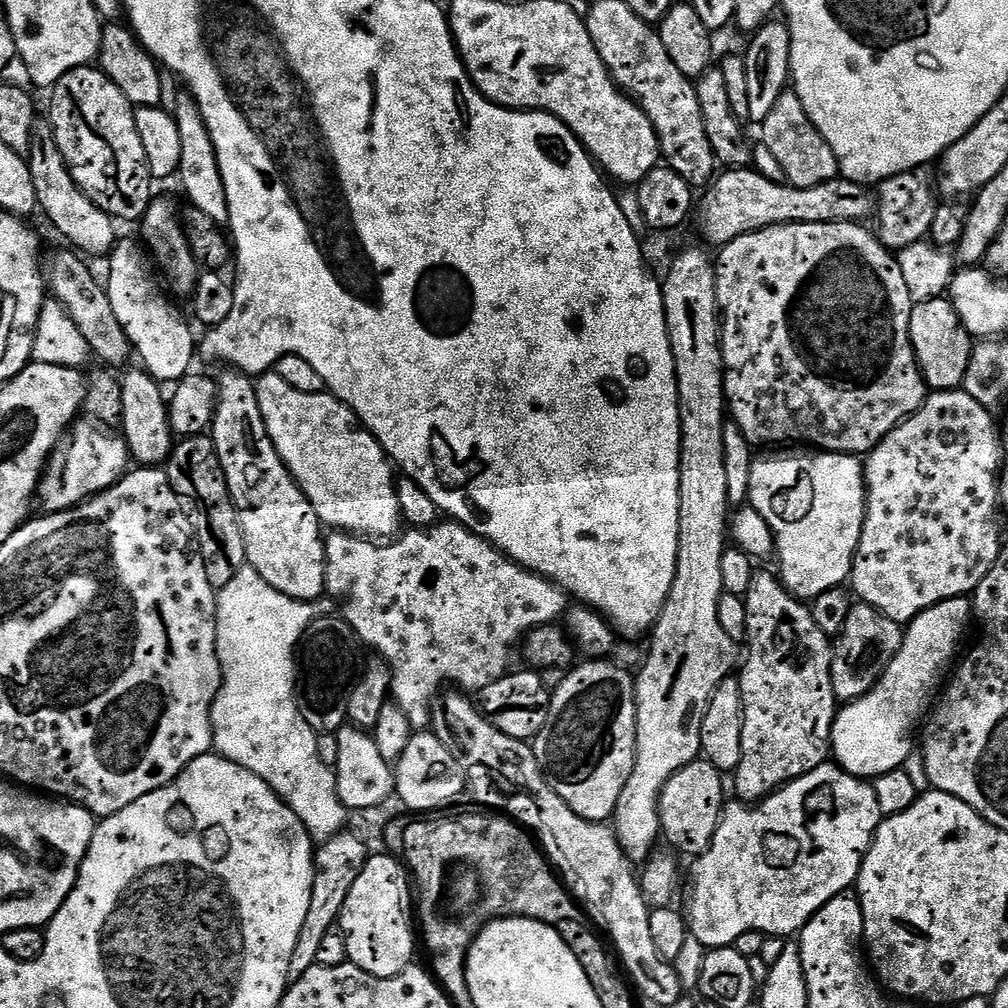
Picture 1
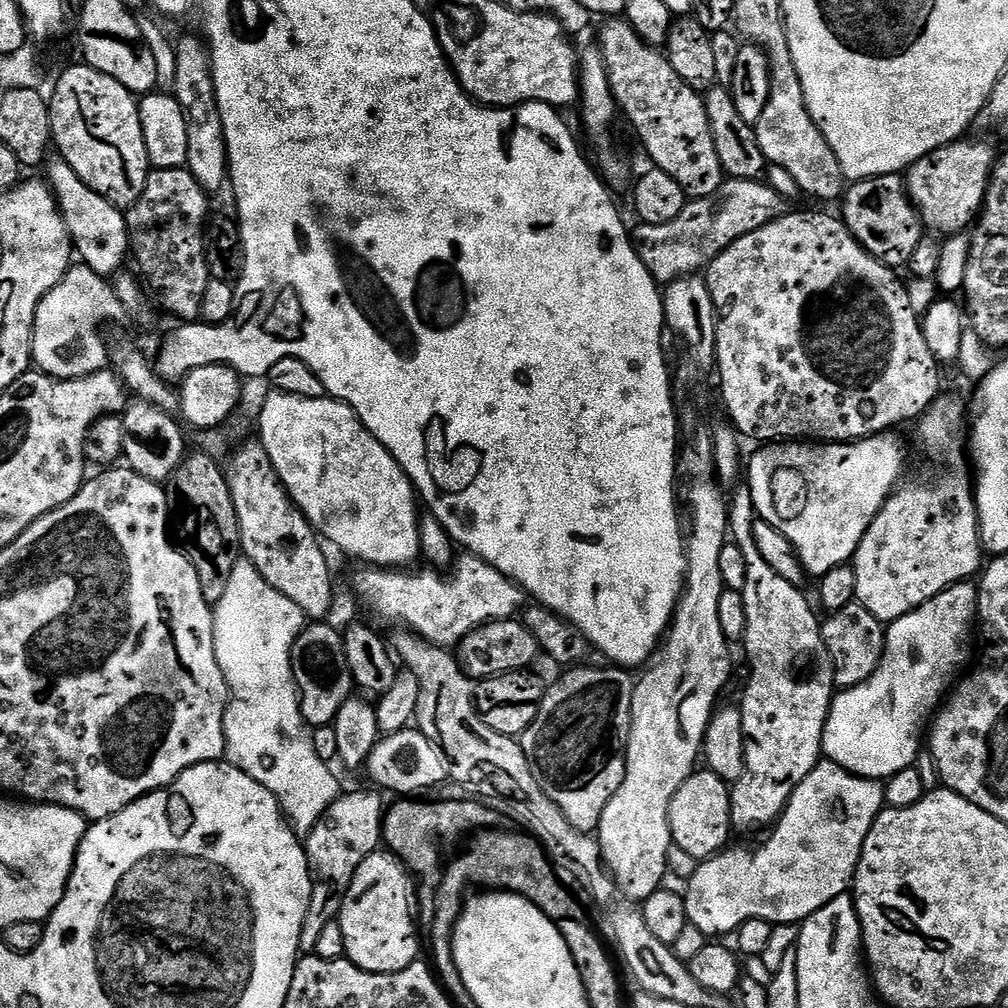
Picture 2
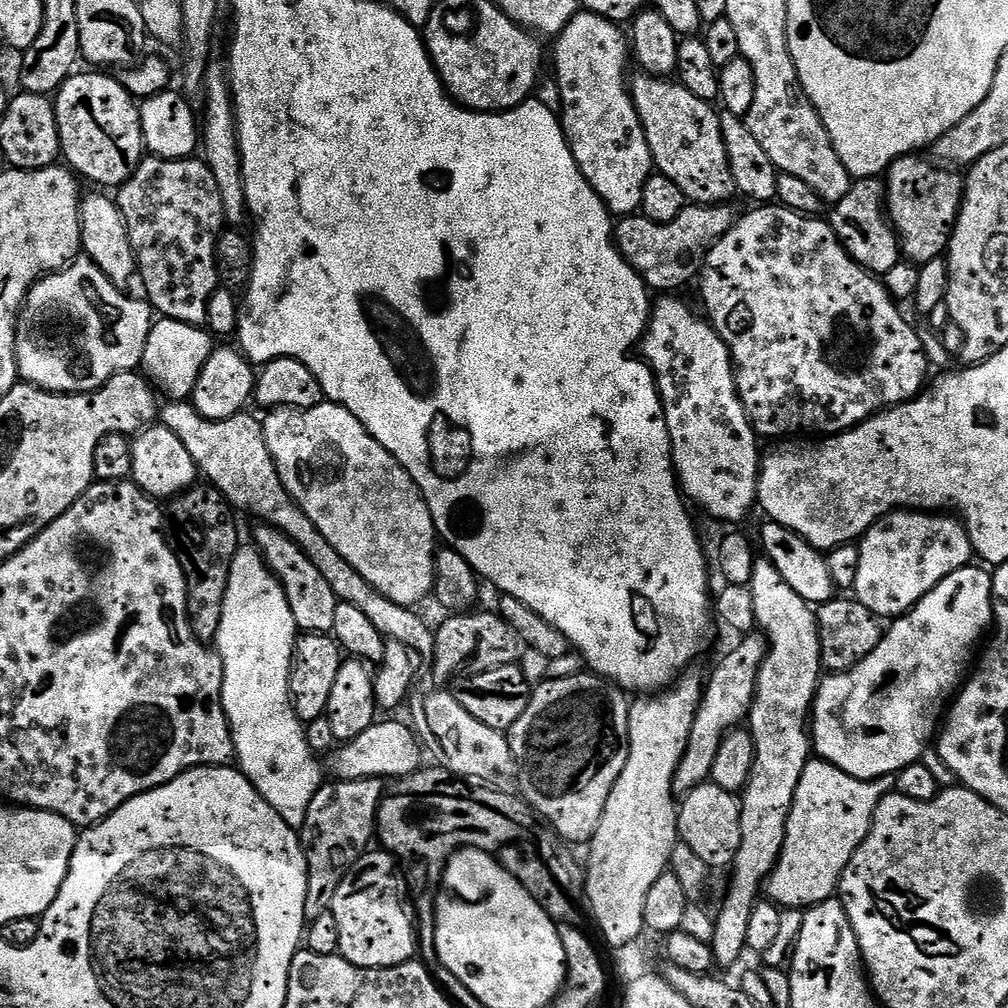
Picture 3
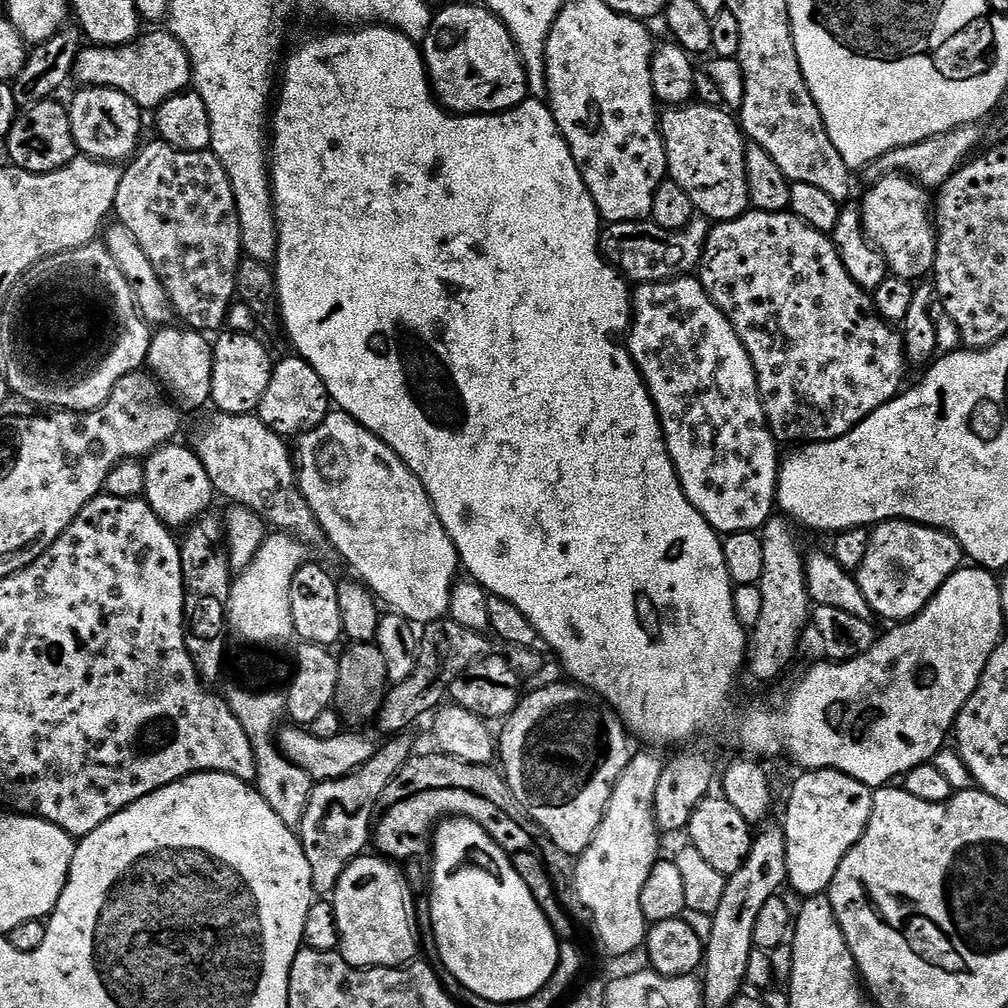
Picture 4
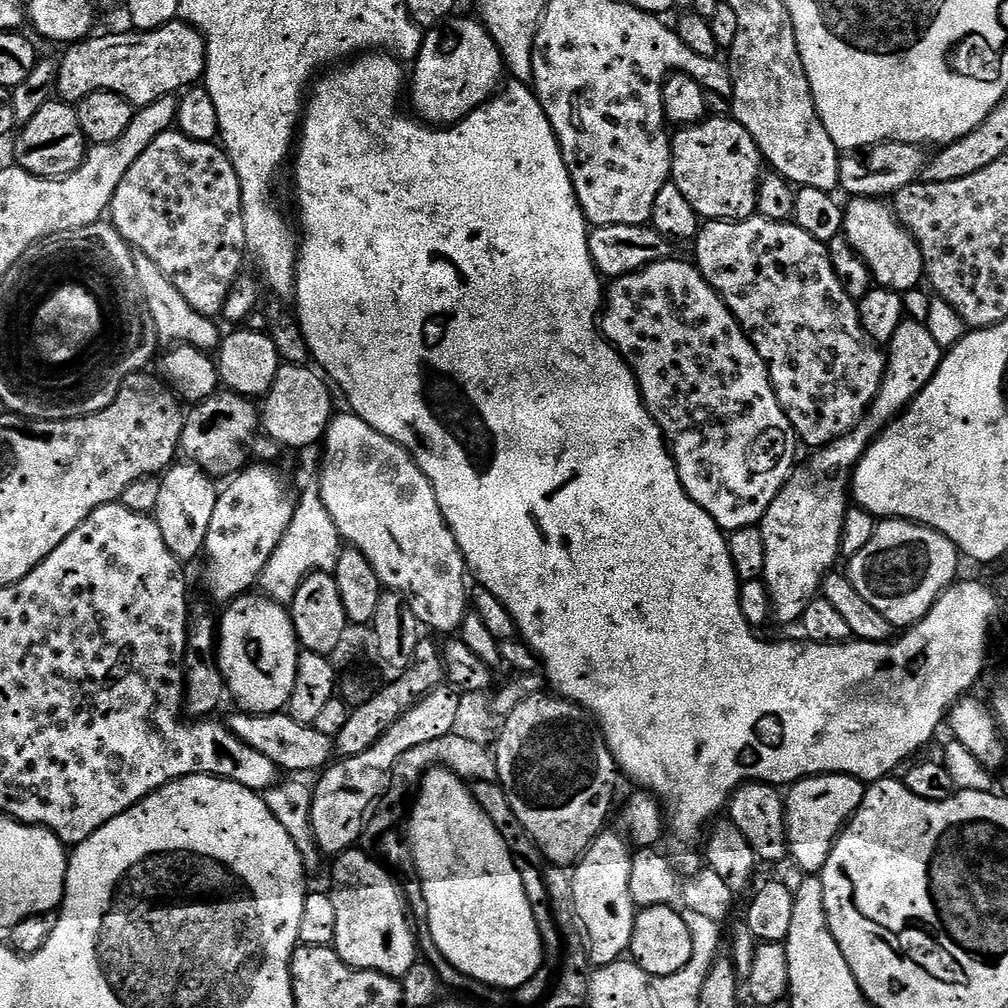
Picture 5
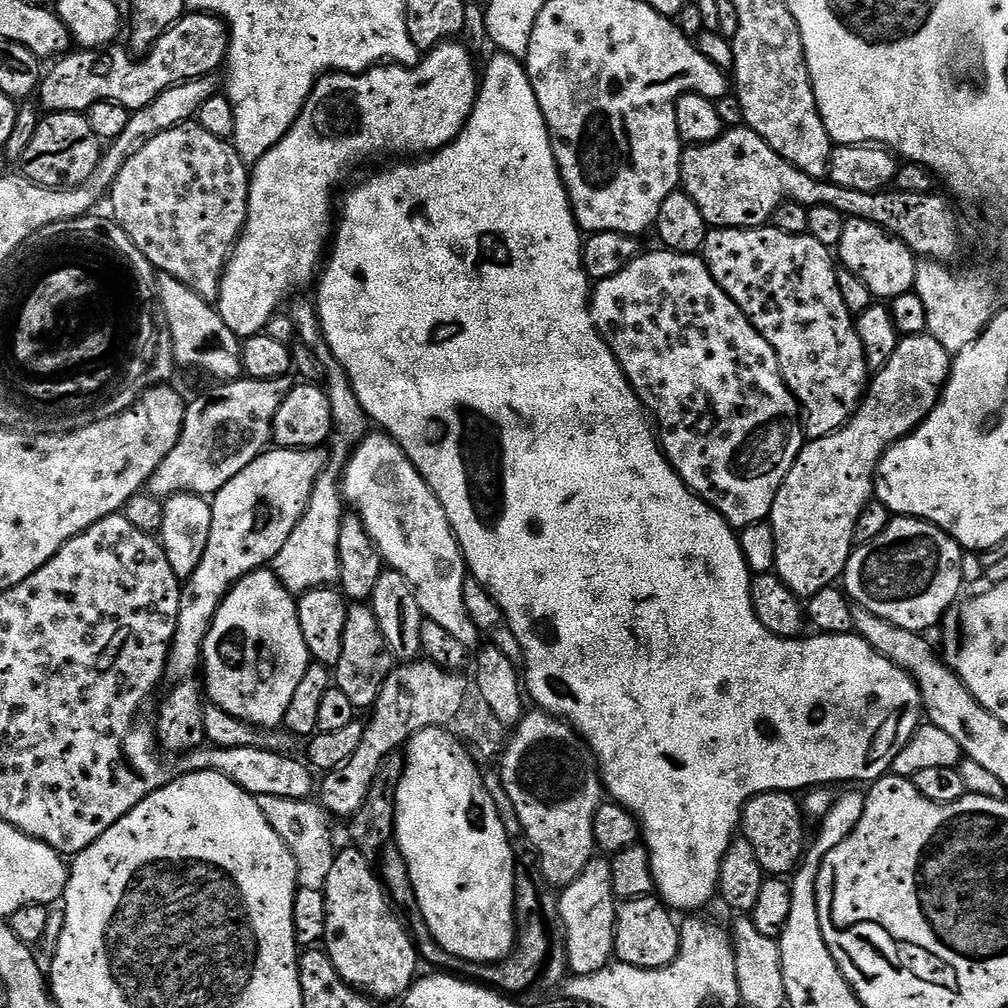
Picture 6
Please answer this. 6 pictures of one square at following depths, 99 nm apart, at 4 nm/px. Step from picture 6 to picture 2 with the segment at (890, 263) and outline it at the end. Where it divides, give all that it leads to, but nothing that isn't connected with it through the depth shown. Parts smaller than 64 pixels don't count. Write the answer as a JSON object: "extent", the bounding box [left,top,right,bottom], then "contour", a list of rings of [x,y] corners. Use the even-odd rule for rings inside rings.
{"extent":[906,138,998,238],"contour":[[[961,138],[942,145],[938,150],[918,158],[918,162],[906,170],[908,197],[918,210],[925,229],[940,238],[965,231],[977,219],[998,159],[998,152],[986,141],[968,139]]]}

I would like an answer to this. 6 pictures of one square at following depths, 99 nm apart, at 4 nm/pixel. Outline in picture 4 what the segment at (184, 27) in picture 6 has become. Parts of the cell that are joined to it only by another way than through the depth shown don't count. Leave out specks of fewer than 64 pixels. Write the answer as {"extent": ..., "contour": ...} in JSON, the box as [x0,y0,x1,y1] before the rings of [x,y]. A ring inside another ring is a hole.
{"extent":[71,32,192,110],"contour":[[[148,32],[130,44],[101,48],[84,46],[76,56],[71,75],[86,88],[113,88],[126,94],[142,110],[155,110],[174,94],[185,91],[192,82],[192,63],[188,52],[171,32]]]}

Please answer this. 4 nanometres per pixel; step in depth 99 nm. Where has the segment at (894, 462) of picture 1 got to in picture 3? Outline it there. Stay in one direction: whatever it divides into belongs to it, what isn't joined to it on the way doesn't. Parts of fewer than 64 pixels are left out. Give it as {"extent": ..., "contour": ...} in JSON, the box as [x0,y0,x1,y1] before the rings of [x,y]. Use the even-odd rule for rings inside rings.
{"extent":[854,510,974,618],"contour":[[[893,510],[876,521],[859,541],[858,578],[854,589],[855,599],[866,606],[877,618],[899,618],[914,607],[942,578],[973,563],[974,553],[968,531],[952,514],[929,514],[924,510]]]}

